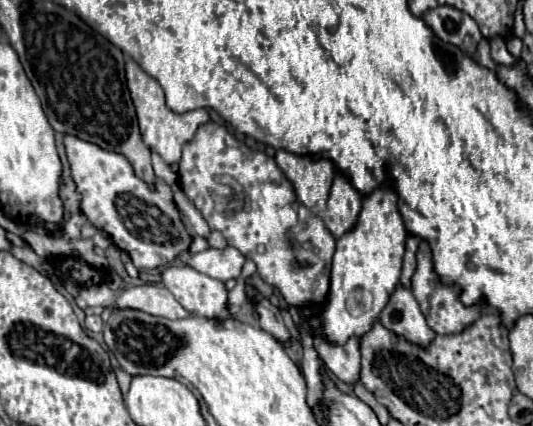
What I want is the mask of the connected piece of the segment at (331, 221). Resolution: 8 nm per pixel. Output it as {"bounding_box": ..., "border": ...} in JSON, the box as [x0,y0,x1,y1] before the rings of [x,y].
{"bounding_box":[321,173,361,237],"border":[[[337,173],[329,191],[327,207],[321,213],[327,229],[335,237],[341,237],[353,227],[361,211],[361,199],[361,193],[351,185],[351,181],[343,173]]]}

